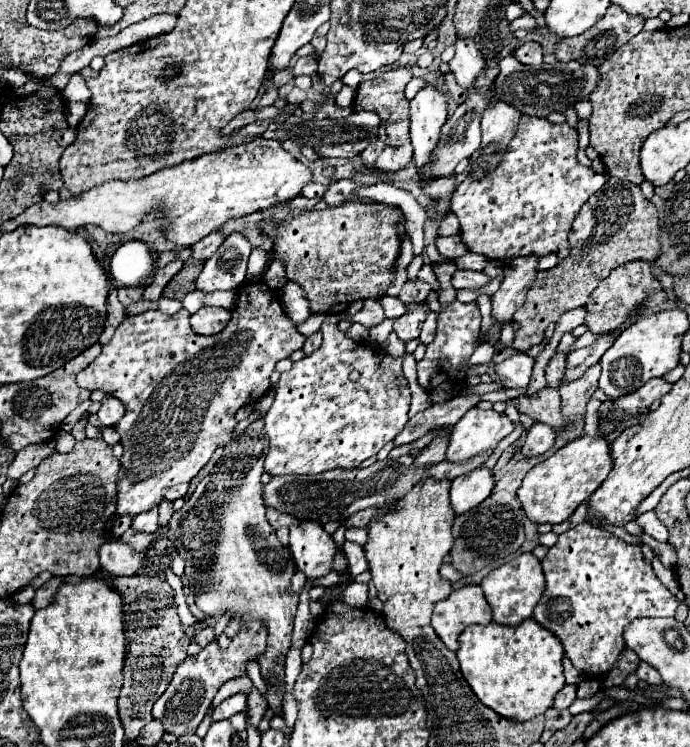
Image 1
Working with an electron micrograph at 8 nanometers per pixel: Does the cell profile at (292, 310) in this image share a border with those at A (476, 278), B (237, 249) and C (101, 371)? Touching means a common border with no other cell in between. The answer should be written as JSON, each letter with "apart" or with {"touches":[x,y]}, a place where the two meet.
{"A":"apart","B":"apart","C":{"touches":[284,310]}}

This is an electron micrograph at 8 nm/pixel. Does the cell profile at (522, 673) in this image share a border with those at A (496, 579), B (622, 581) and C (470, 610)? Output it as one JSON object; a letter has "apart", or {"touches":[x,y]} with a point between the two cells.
{"A":{"touches":[511,625]},"B":{"touches":[551,633]},"C":{"touches":[465,628]}}

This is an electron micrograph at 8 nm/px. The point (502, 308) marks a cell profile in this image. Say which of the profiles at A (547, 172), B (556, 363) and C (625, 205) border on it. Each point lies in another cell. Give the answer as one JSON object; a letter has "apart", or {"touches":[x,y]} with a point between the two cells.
{"A":{"touches":[520,257]},"B":"apart","C":{"touches":[525,296]}}

